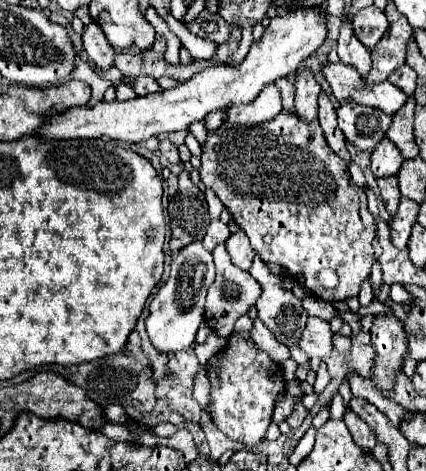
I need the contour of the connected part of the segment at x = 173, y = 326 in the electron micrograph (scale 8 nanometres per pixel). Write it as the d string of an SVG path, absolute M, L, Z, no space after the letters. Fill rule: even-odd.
M201 241L191 243L189 247L185 247L181 253L173 257L169 279L161 285L155 299L151 301L149 317L145 319L149 339L159 353L173 355L173 353L189 349L195 343L197 329L203 321L205 295L213 279L215 279L213 257L209 251L201 247Z

